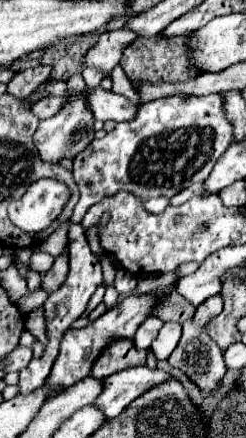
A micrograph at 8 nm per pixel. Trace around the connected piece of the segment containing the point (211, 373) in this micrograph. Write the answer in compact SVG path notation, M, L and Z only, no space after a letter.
M214 295L214 297L210 297L206 303L202 303L202 307L198 307L196 315L194 315L190 321L182 323L182 327L184 327L184 329L182 329L182 339L180 339L178 347L174 349L174 353L172 353L170 359L168 359L168 363L170 363L172 367L178 367L180 371L184 371L184 373L188 375L188 379L190 379L192 383L196 383L196 385L200 387L200 391L206 393L206 395L218 391L218 385L220 385L222 377L224 377L226 371L228 371L220 347L208 337L208 333L206 333L206 329L204 329L216 315L220 315L220 311L222 311L222 299L220 299L220 295Z

